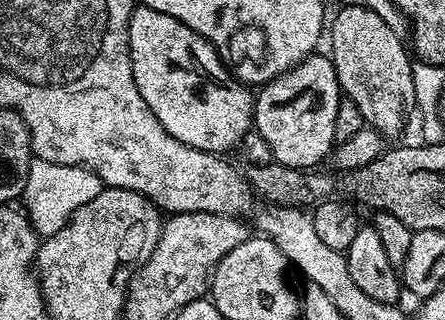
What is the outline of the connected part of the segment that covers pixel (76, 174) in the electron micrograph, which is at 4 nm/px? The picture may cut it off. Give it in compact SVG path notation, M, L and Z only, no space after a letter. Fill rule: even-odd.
M33 159L29 164L28 178L24 181L23 208L33 229L41 238L46 238L57 233L70 220L72 213L78 211L78 207L90 203L90 199L94 199L94 195L101 193L105 187L99 175L83 165L63 165Z

